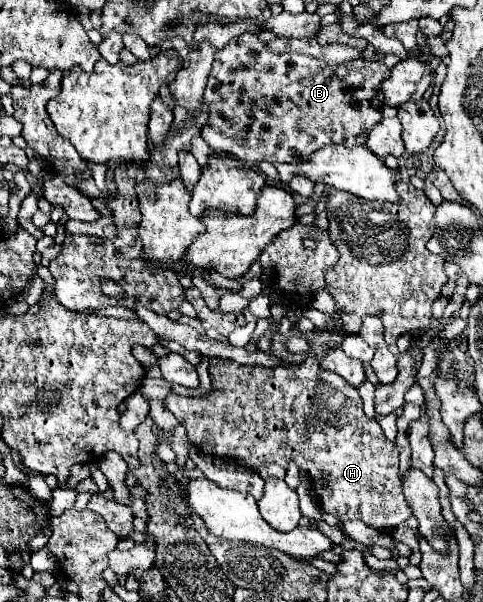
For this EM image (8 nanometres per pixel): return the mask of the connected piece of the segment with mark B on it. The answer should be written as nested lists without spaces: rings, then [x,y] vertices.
[[[242,34],[238,38],[232,38],[222,50],[218,50],[214,54],[214,66],[212,66],[212,72],[208,76],[208,84],[206,84],[206,90],[204,90],[204,102],[208,106],[208,122],[202,128],[202,138],[214,152],[226,152],[228,156],[234,156],[234,158],[238,158],[238,160],[242,160],[244,164],[250,164],[250,166],[254,166],[262,160],[300,164],[302,160],[308,160],[318,148],[322,148],[326,144],[346,144],[348,148],[352,148],[354,144],[364,144],[370,130],[382,120],[382,114],[380,114],[382,104],[374,106],[374,98],[378,98],[380,84],[386,78],[390,78],[390,70],[386,72],[386,66],[380,60],[352,60],[348,64],[326,64],[326,62],[316,60],[316,58],[306,56],[306,54],[296,54],[296,52],[276,54],[276,52],[270,52],[256,34]]]

